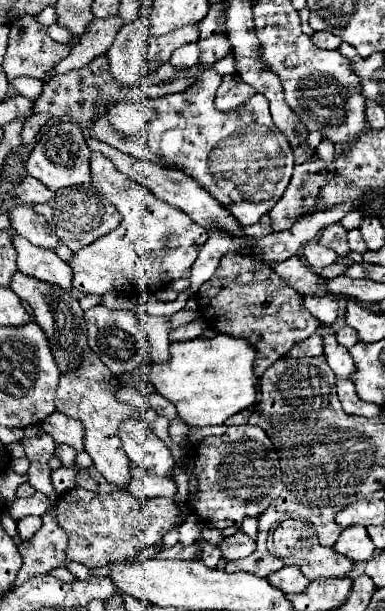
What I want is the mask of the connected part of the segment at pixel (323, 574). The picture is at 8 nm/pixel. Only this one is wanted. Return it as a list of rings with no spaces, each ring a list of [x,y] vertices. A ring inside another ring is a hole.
[[[285,520],[275,530],[270,530],[267,538],[267,548],[271,549],[273,556],[279,556],[285,564],[295,564],[309,580],[317,578],[341,578],[349,576],[353,570],[353,560],[343,554],[337,554],[333,548],[323,548],[315,540],[307,538],[305,528],[299,520]]]

